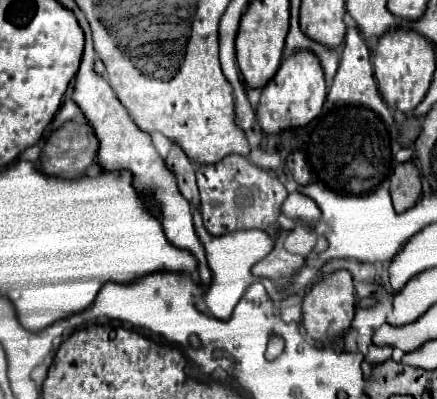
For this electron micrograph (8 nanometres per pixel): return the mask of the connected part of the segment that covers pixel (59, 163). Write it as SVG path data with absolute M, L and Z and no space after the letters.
M68 121L48 137L40 161L42 171L48 175L78 179L86 173L86 169L96 161L98 155L98 137L88 123Z

